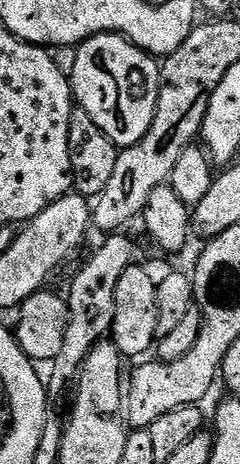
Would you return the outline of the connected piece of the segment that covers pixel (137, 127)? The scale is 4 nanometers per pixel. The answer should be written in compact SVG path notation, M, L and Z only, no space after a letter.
M95 33L76 49L74 75L71 77L75 104L112 140L117 147L137 145L150 131L160 98L161 62L121 33Z

